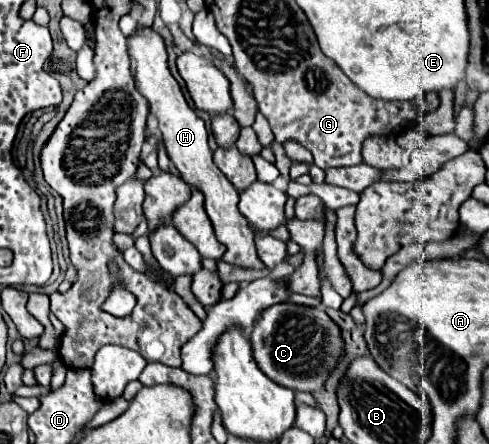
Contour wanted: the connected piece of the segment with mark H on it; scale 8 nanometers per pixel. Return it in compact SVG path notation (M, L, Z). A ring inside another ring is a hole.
M138 26L128 36L128 54L132 62L130 68L132 68L132 78L136 82L136 88L148 100L150 114L158 118L162 144L172 164L178 168L182 180L190 184L192 188L198 188L206 198L206 212L212 220L216 238L228 248L222 260L240 268L262 270L264 262L258 258L258 252L254 246L254 230L250 228L248 220L240 216L240 210L238 210L238 192L212 162L212 150L208 146L208 132L206 132L204 120L188 106L188 102L184 100L180 92L178 82L170 74L164 38L152 26Z

